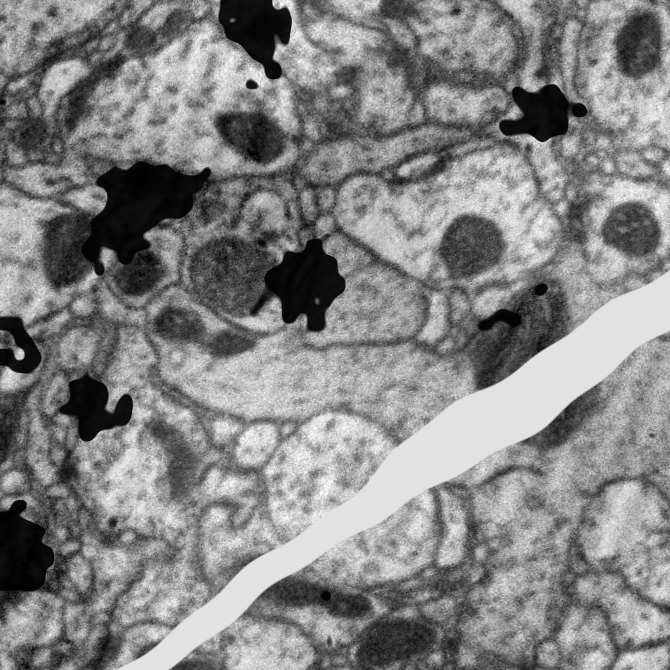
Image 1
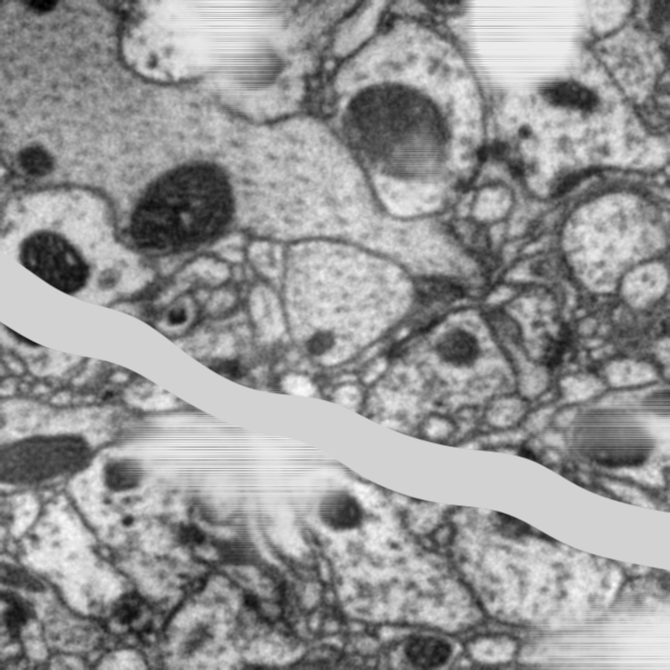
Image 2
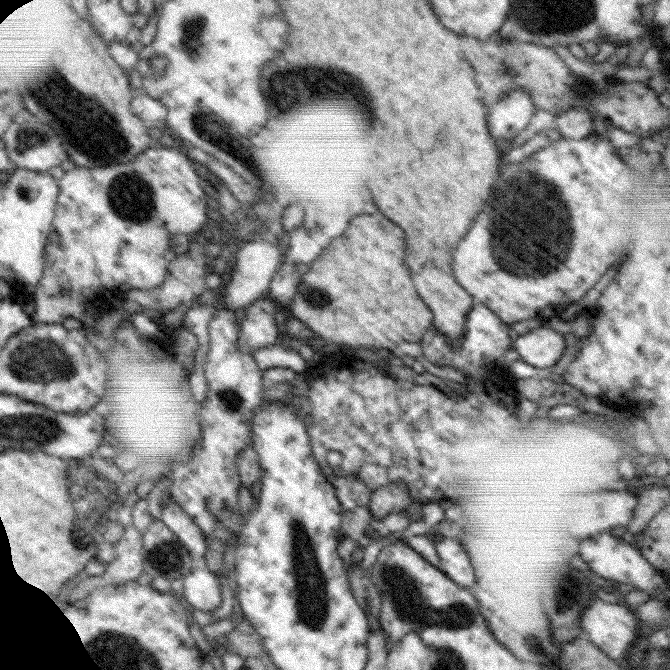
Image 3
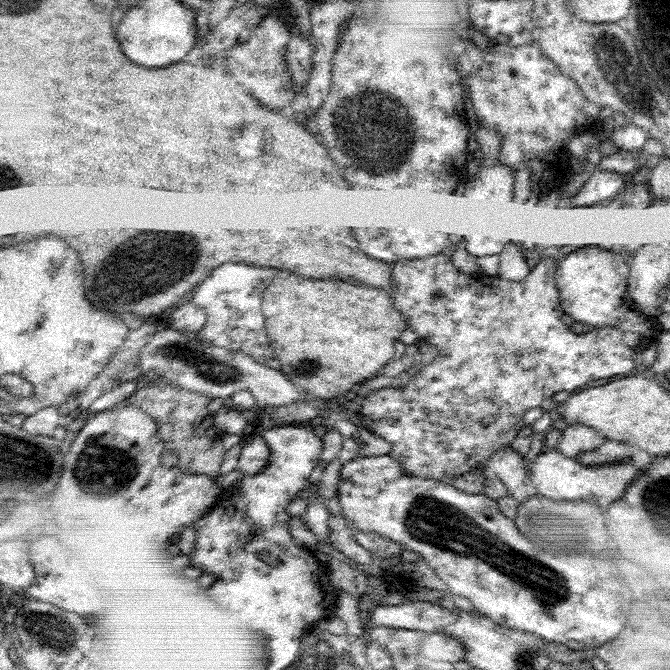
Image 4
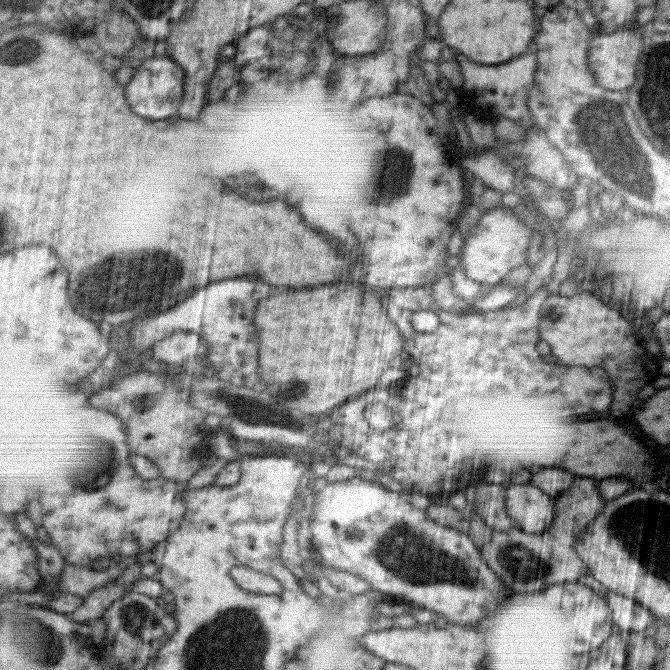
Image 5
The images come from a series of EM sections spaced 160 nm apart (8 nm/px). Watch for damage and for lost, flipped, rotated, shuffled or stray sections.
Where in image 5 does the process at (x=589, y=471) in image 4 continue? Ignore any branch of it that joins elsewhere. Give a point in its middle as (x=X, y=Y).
(x=532, y=511)

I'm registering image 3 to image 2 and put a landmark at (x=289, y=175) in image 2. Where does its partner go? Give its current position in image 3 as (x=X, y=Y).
(x=435, y=165)

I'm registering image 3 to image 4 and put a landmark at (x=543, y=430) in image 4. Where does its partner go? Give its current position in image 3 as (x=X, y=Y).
(x=426, y=521)

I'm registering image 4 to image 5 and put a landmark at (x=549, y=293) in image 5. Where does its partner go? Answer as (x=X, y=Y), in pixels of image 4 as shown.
(x=561, y=264)

